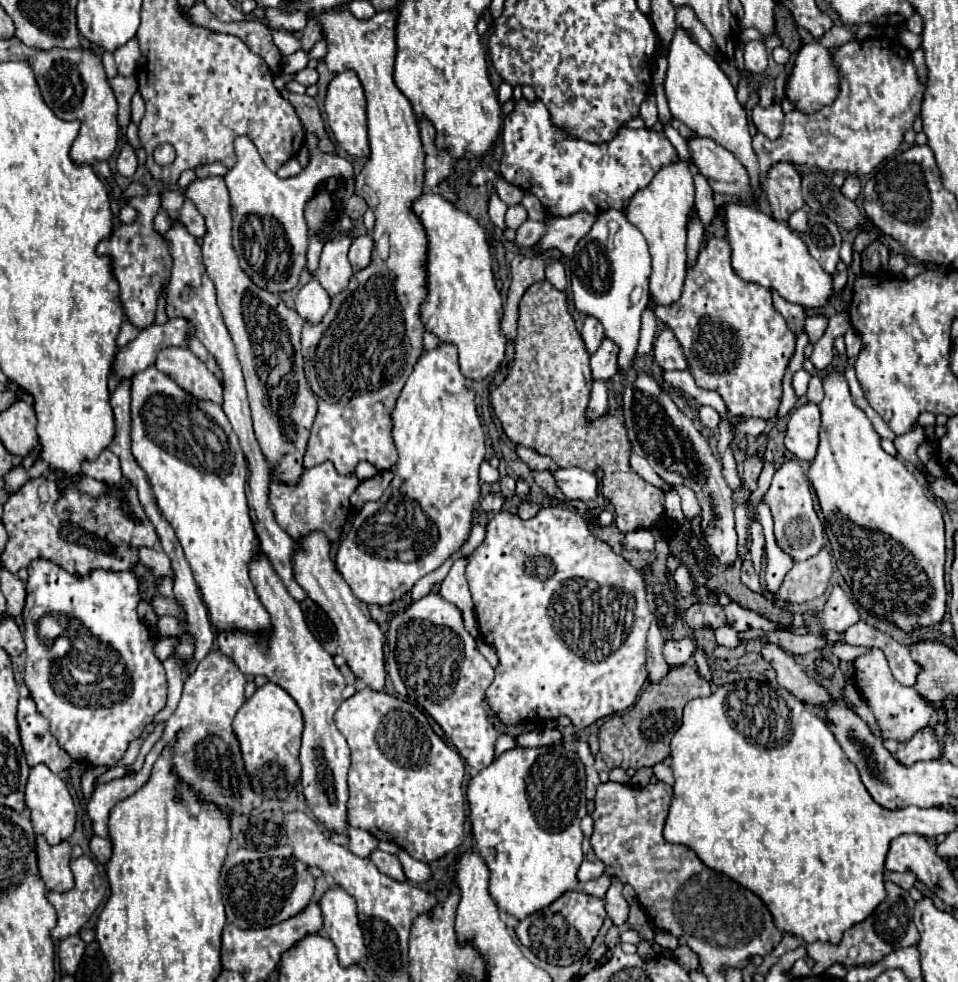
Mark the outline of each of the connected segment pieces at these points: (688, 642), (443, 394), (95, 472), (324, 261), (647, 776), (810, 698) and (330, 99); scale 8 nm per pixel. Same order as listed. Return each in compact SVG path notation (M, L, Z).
M685 636L681 640L667 640L665 648L663 648L663 656L669 666L681 666L691 658L693 650L695 650L693 640L689 636Z
M441 344L417 360L393 410L393 440L399 460L387 490L391 494L385 494L377 502L367 502L361 508L337 550L337 568L353 594L365 604L379 606L387 606L411 592L419 578L437 570L471 534L473 510L481 488L479 466L485 460L485 436L475 410L475 394L465 386L465 376L457 362L457 348L453 344Z
M105 448L97 460L83 462L83 472L85 472L85 476L101 480L109 486L121 484L121 478L123 478L121 468L119 468L119 458L109 448Z
M337 234L331 242L327 242L323 246L315 278L321 282L321 286L327 290L329 296L335 296L341 290L345 290L345 286L349 284L349 278L353 274L351 264L347 260L347 250L349 250L351 240L353 238L349 238L349 236Z
M641 768L641 770L637 770L637 772L633 774L631 784L633 784L633 786L647 786L649 780L651 780L651 776L653 776L653 770L651 770L651 768Z
M763 642L761 656L773 666L777 672L777 682L781 688L789 690L793 696L801 698L803 702L811 706L821 706L831 702L831 694L825 686L821 686L815 678L809 678L793 660L793 656L787 656L777 644Z
M345 70L335 74L329 82L327 98L325 98L325 112L329 128L337 140L337 144L351 156L369 156L369 138L367 138L367 114L365 114L365 94L363 86L353 70Z

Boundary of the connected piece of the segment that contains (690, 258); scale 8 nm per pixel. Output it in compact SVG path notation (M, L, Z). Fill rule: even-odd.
M693 218L691 224L689 224L689 232L687 232L687 268L695 266L703 238L705 238L703 224L701 224L699 218Z

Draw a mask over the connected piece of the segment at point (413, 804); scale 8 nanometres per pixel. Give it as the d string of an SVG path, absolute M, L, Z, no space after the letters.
M369 688L357 690L335 712L335 724L347 738L351 748L349 768L349 824L353 828L367 830L377 840L389 840L399 844L409 856L423 862L443 858L463 842L465 826L465 798L463 798L463 774L465 764L457 750L449 748L441 736L429 726L429 718L413 702L395 698L387 692Z

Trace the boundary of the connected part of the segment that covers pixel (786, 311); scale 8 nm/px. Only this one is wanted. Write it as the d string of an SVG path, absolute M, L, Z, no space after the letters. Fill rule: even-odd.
M773 292L773 308L785 318L787 326L795 334L801 334L803 332L803 322L805 322L805 310L803 310L803 306L791 304L785 298L781 298L777 292Z

